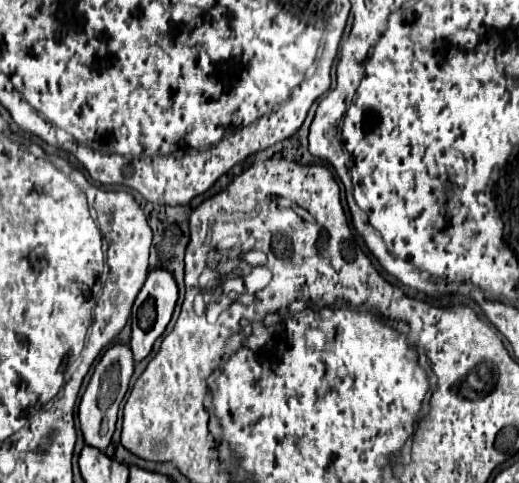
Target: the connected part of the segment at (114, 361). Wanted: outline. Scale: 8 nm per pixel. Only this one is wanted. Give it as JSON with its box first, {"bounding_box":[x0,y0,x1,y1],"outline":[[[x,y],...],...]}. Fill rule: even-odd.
{"bounding_box":[78,345,134,451],"outline":[[[114,345],[102,355],[78,407],[80,429],[86,445],[100,451],[106,451],[106,447],[110,445],[114,425],[116,425],[116,413],[128,391],[128,381],[132,377],[132,371],[134,371],[134,359],[132,359],[132,351],[126,345]]]}

